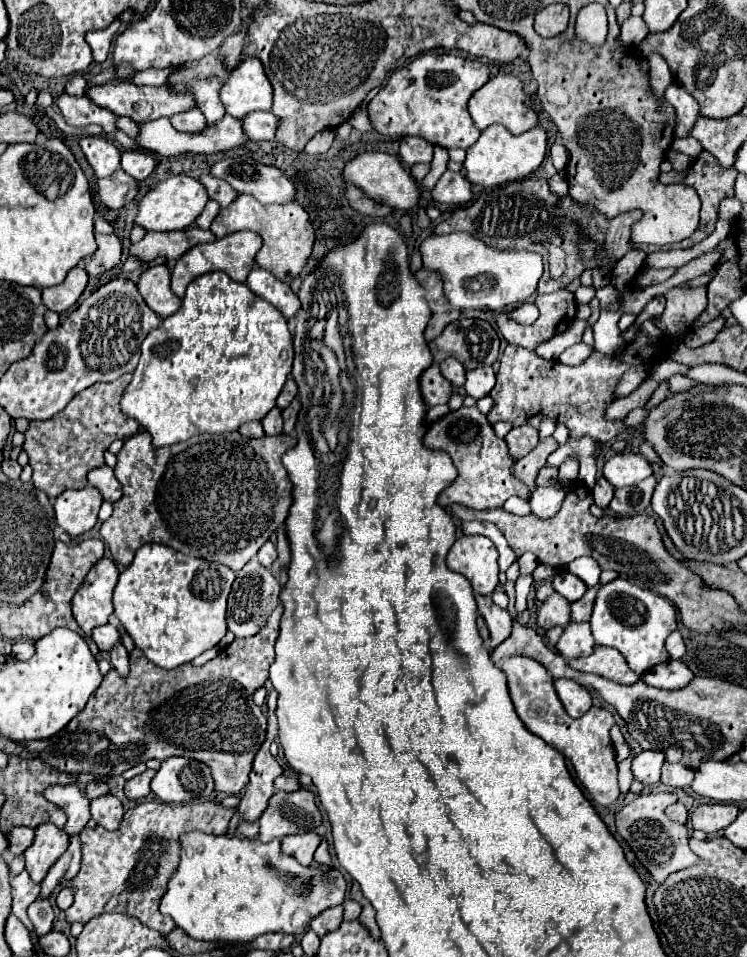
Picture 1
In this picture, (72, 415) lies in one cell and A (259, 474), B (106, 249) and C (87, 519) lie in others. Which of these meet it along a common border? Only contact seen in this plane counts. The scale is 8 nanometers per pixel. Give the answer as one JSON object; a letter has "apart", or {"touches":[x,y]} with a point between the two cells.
{"A":{"touches":[133,433]},"B":"apart","C":{"touches":[69,488]}}

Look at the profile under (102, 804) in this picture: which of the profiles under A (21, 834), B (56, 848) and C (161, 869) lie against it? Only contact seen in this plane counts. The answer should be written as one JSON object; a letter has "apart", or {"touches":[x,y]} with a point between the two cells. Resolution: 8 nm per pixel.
{"A":"apart","B":"apart","C":{"touches":[112,829]}}

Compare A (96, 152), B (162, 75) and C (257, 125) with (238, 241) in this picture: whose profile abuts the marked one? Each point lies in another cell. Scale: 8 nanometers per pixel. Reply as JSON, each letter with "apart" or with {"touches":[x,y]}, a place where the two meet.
{"A":"apart","B":"apart","C":"apart"}

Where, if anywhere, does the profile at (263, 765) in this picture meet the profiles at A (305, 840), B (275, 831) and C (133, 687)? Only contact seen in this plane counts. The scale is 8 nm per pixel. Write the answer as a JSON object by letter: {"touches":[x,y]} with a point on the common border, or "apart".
{"A":"apart","B":{"touches":[266,806]},"C":{"touches":[256,752]}}

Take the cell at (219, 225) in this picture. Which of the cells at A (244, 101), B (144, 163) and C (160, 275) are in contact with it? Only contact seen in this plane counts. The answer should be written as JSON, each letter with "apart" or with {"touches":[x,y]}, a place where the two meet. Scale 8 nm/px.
{"A":"apart","B":"apart","C":"apart"}

